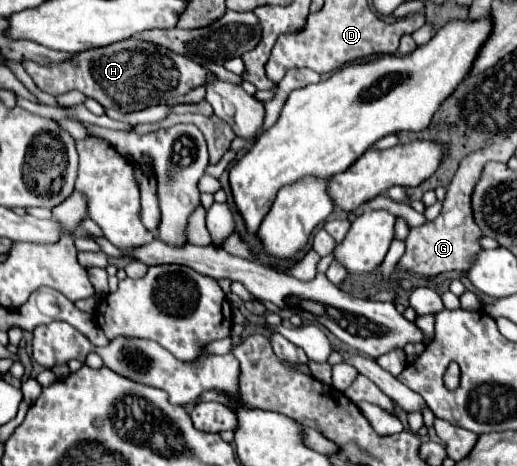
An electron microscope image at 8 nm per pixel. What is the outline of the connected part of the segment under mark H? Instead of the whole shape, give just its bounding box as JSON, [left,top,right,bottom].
[23,41,207,113]

